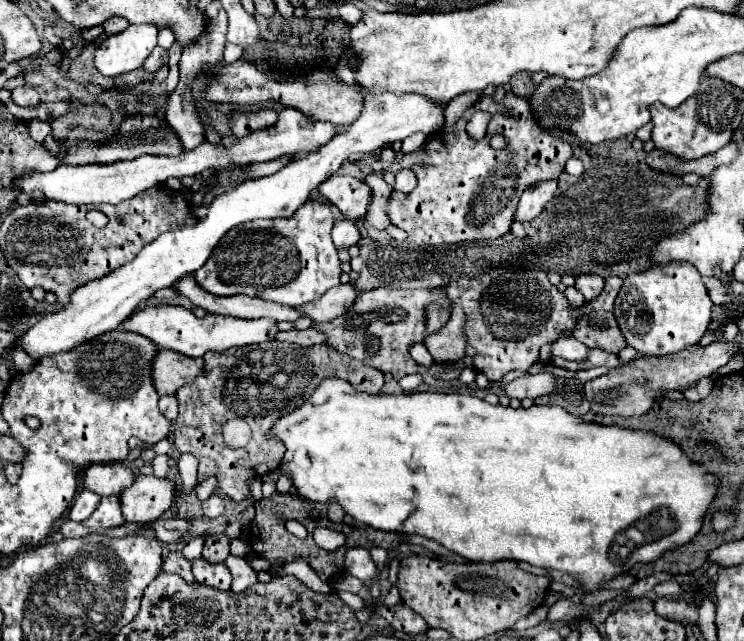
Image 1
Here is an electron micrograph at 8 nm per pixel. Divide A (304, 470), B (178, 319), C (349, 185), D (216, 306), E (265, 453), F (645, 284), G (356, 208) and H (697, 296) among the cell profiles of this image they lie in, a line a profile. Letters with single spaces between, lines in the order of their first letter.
A
B
C G
D
E
F H

